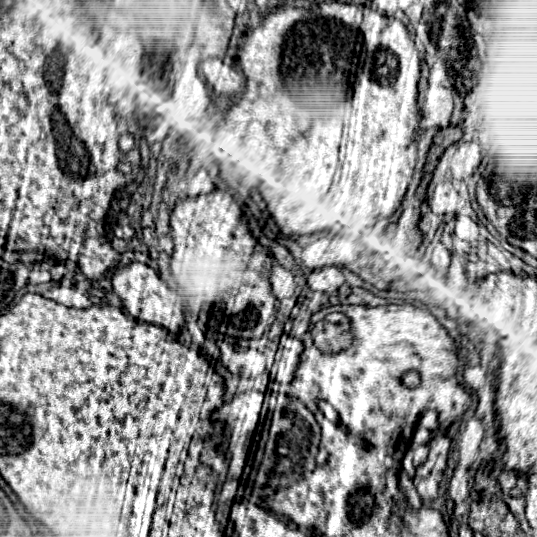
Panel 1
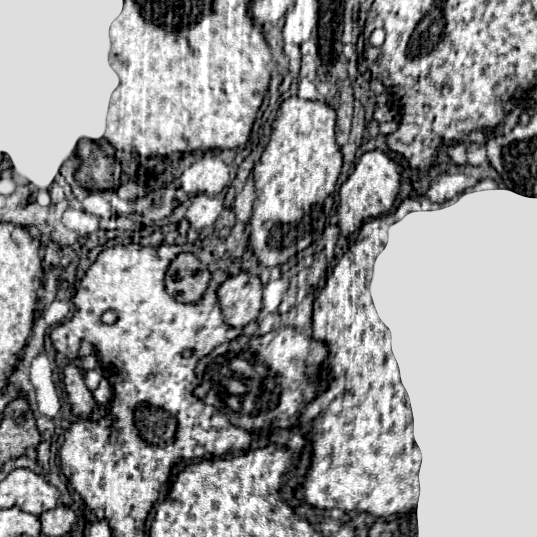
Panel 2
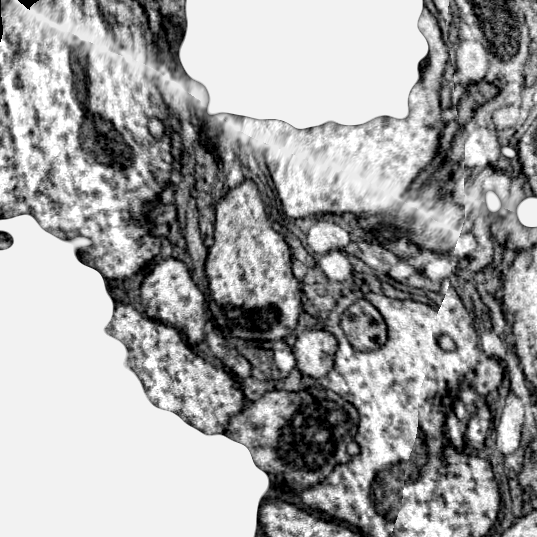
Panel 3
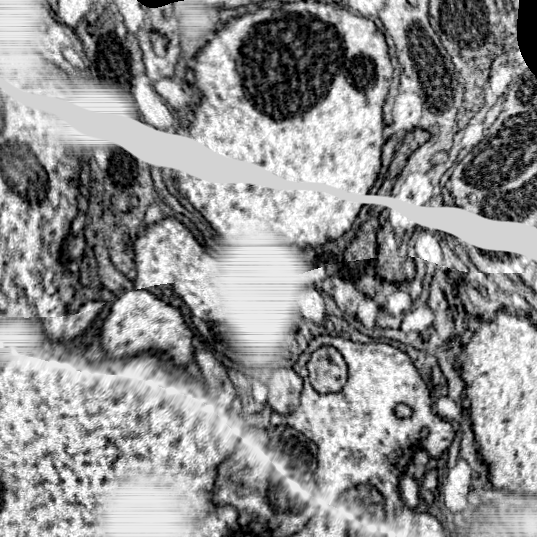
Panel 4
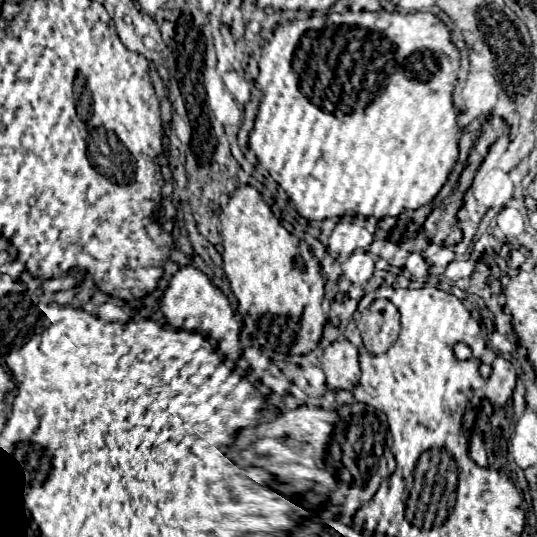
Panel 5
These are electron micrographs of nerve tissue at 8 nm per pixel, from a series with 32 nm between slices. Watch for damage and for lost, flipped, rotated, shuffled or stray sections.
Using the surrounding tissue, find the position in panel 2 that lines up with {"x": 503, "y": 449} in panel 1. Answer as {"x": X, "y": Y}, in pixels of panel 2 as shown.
{"x": 6, "y": 375}

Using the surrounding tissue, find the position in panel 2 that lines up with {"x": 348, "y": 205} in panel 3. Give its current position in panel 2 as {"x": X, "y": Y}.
{"x": 177, "y": 146}

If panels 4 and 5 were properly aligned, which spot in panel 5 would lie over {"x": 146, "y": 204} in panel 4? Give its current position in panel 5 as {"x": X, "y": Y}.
{"x": 226, "y": 169}

